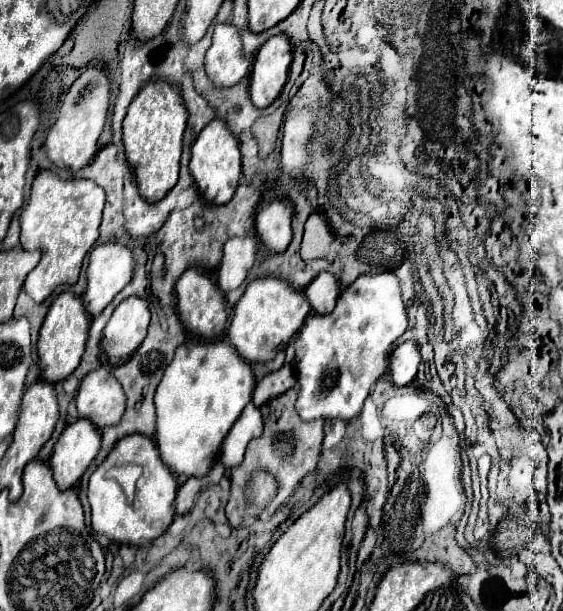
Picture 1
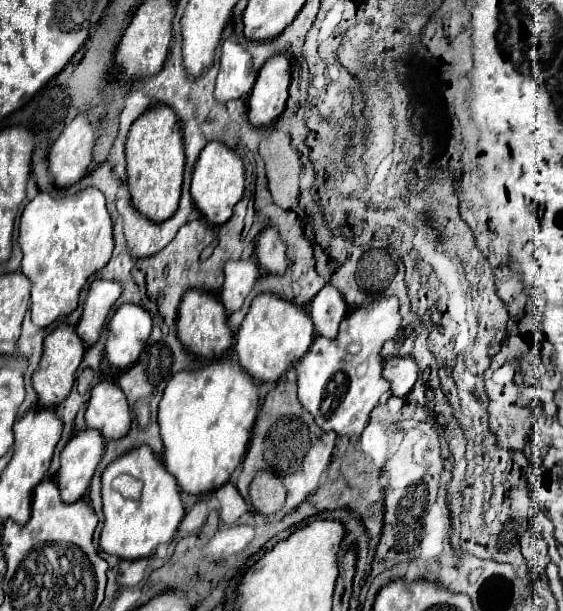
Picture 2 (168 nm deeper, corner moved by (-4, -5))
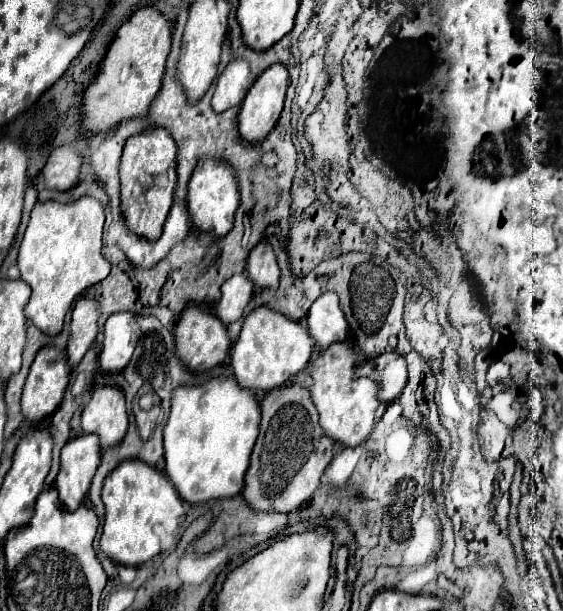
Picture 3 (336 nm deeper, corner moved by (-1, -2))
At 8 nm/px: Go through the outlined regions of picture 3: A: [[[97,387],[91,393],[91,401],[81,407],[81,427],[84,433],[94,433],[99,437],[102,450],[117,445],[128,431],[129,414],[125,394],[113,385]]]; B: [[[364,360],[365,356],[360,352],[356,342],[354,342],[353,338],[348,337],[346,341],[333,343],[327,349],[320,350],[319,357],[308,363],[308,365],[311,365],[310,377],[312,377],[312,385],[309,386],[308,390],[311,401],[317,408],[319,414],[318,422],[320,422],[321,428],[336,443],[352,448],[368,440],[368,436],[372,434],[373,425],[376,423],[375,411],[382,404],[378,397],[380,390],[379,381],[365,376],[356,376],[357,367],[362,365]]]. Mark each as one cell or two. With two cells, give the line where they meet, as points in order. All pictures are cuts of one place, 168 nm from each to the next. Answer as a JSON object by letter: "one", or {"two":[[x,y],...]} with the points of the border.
{"A":"one","B":"one"}

